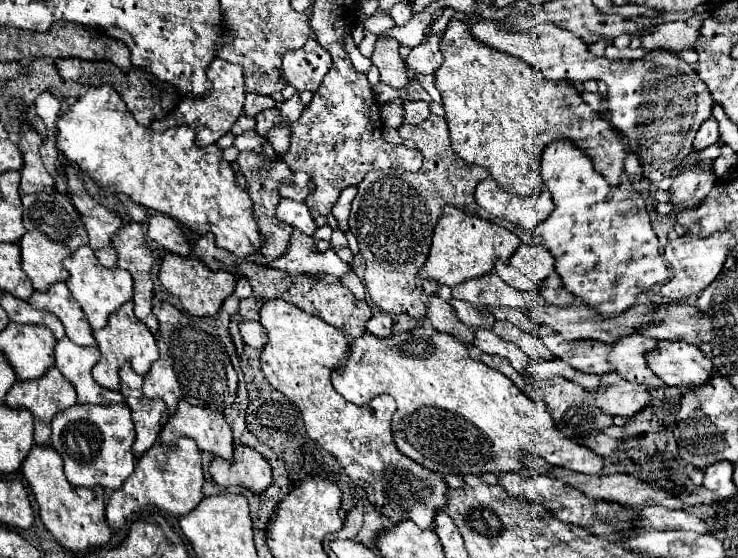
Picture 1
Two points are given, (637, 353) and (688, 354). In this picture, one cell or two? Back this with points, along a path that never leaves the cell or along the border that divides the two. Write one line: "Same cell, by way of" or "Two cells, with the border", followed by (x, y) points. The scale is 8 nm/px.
Two cells, with the border (658, 341), (658, 348), (647, 356), (647, 362), (651, 370), (666, 385)

